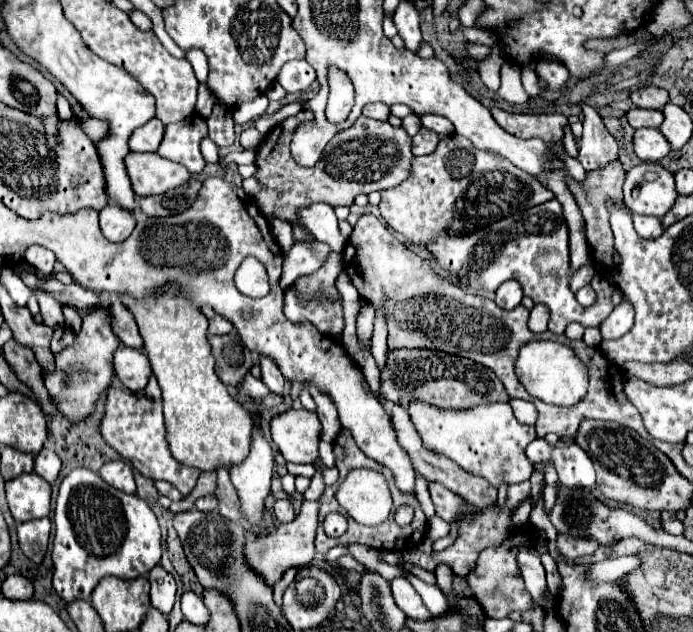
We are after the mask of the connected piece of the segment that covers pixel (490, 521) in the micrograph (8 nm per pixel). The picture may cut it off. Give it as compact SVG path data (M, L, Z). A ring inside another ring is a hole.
M524 480L524 482L520 482L520 484L510 484L510 488L508 488L508 500L506 500L504 510L492 506L492 508L482 510L476 518L458 520L458 524L460 524L458 538L456 538L456 542L454 542L450 548L446 548L446 550L442 550L442 552L438 552L438 554L430 554L430 556L421 554L416 547L406 549L404 550L404 562L412 564L412 566L418 566L418 568L422 568L422 570L428 570L428 572L434 572L436 566L446 564L446 566L452 568L452 574L454 574L454 576L466 576L466 574L474 568L474 562L476 562L478 554L480 554L484 548L498 546L500 540L504 540L504 538L510 536L512 526L514 526L512 520L510 520L510 514L512 514L512 510L516 508L516 504L518 504L522 498L526 498L528 494L530 494L530 480Z

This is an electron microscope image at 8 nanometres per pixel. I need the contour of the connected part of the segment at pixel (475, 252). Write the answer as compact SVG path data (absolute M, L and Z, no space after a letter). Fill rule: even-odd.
M556 198L528 208L516 216L504 218L464 238L452 238L444 234L436 242L428 244L428 252L436 258L440 268L446 266L446 270L458 276L458 280L472 290L494 292L502 282L510 278L518 280L526 296L550 308L548 330L554 334L564 334L566 326L572 322L578 322L584 328L598 326L612 312L610 298L614 292L614 282L610 278L594 275L592 285L595 285L597 302L590 308L582 308L568 286L571 276L568 228Z

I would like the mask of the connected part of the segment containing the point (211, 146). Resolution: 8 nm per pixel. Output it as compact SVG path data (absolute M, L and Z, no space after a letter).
M206 136L202 140L200 148L202 148L202 156L206 158L206 162L218 162L218 146L210 136Z

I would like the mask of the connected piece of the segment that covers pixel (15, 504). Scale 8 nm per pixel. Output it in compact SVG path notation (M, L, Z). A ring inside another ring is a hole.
M34 472L8 480L6 482L6 500L8 500L10 512L16 520L16 524L48 516L50 492L52 492L50 484Z

